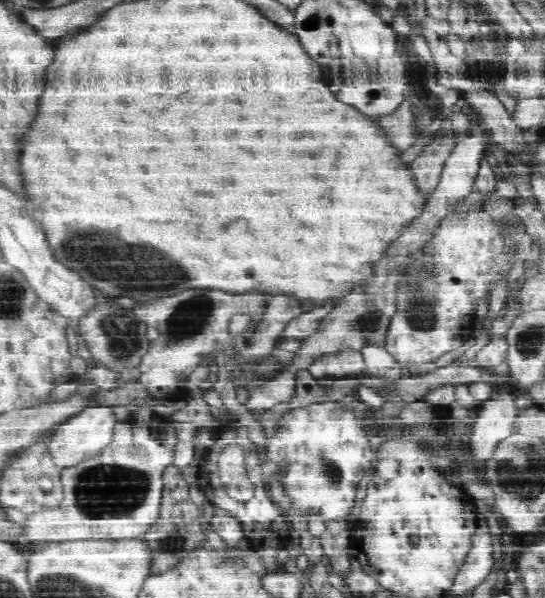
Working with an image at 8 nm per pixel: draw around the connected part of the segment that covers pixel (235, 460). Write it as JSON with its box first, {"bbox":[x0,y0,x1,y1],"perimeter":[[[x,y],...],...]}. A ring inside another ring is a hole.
{"bbox":[219,445,253,499],"perimeter":[[[229,445],[223,449],[221,459],[219,459],[219,475],[221,481],[227,485],[227,493],[237,499],[249,499],[253,495],[253,485],[245,477],[245,463],[243,463],[243,453],[239,447]]]}

